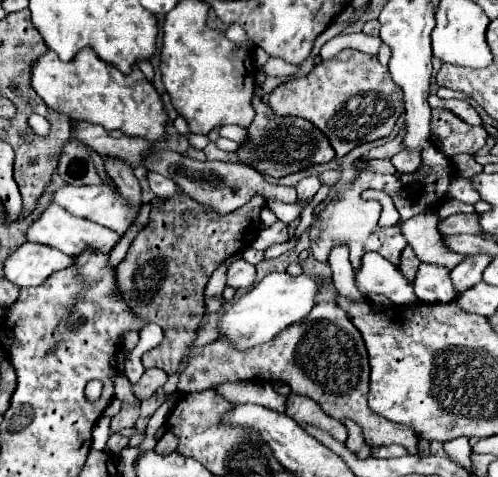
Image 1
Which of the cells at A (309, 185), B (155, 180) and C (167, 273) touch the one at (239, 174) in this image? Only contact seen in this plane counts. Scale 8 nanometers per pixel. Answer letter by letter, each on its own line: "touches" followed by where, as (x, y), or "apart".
A: touches (296, 193)
B: touches (167, 177)
C: touches (218, 211)

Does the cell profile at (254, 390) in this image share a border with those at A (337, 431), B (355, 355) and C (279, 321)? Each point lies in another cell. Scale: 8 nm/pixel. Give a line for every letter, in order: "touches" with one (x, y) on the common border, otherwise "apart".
A: touches (284, 404)
B: touches (245, 381)
C: apart

